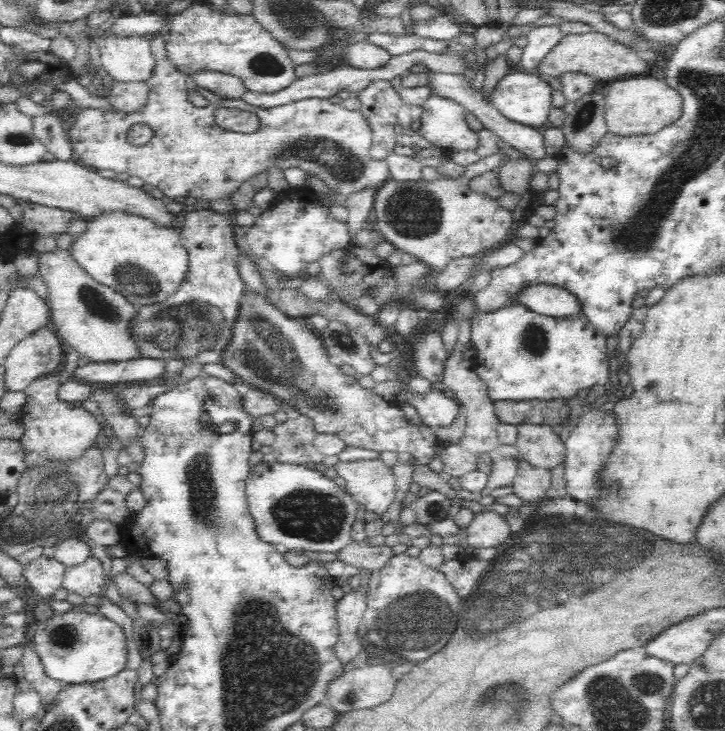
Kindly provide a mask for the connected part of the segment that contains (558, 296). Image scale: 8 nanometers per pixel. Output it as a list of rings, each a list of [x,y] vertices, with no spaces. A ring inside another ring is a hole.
[[[532,284],[518,292],[519,304],[544,316],[566,318],[582,312],[582,303],[566,289],[559,286]]]

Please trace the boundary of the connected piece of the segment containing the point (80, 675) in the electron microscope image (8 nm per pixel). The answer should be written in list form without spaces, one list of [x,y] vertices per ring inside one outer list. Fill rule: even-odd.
[[[72,610],[37,622],[34,648],[46,674],[64,686],[96,683],[122,672],[128,660],[122,627],[100,613]]]

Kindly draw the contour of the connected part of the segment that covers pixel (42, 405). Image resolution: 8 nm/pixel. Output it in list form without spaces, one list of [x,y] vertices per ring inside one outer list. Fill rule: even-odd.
[[[59,370],[40,377],[23,391],[26,404],[22,406],[20,423],[25,432],[20,440],[25,451],[25,466],[34,468],[46,462],[72,462],[84,456],[84,452],[94,443],[101,443],[103,430],[92,413],[83,407],[74,407],[71,403],[60,400],[56,385]]]

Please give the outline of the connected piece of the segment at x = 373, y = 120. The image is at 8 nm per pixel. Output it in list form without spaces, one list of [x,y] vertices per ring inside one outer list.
[[[373,80],[360,92],[353,94],[360,101],[359,112],[365,117],[372,131],[372,140],[369,155],[372,160],[386,160],[393,153],[396,146],[395,138],[398,133],[394,131],[397,122],[397,113],[402,106],[401,95],[391,86],[390,81]]]

